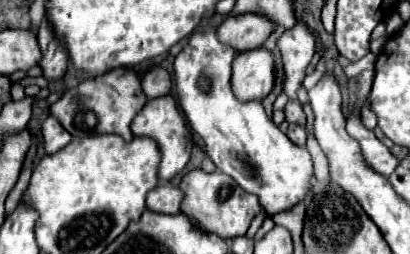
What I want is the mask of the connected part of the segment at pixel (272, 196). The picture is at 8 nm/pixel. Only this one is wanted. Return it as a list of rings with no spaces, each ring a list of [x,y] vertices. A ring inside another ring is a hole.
[[[204,17],[200,21],[200,27],[194,31],[194,35],[188,39],[184,49],[174,59],[174,87],[176,87],[178,99],[180,99],[180,107],[186,115],[186,119],[188,119],[190,129],[204,139],[206,153],[214,161],[218,171],[230,175],[246,193],[258,195],[264,211],[270,213],[270,215],[276,215],[280,211],[294,207],[298,201],[304,199],[304,195],[308,191],[310,177],[314,173],[312,159],[310,159],[310,153],[306,151],[306,147],[294,145],[274,125],[274,121],[266,115],[262,101],[240,101],[240,99],[236,99],[236,95],[232,93],[232,85],[230,85],[232,61],[234,61],[236,51],[216,37],[216,29],[218,29],[218,25],[216,25],[214,17]],[[200,77],[206,77],[208,87],[200,85]]]

